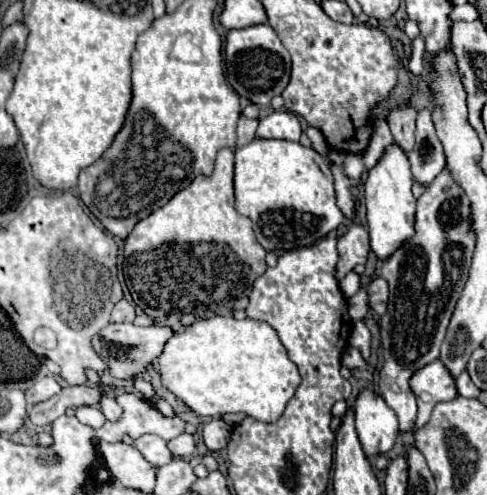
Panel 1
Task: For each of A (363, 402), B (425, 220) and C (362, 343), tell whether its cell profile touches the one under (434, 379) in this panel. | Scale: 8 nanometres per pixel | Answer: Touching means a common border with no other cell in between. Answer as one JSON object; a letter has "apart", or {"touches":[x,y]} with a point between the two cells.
{"A":"apart","B":{"touches":[413,391]},"C":"apart"}

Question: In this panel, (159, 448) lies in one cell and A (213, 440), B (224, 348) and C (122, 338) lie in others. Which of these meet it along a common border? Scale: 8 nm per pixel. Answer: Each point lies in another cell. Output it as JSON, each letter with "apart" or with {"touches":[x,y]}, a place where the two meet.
{"A":"apart","B":"apart","C":"apart"}

